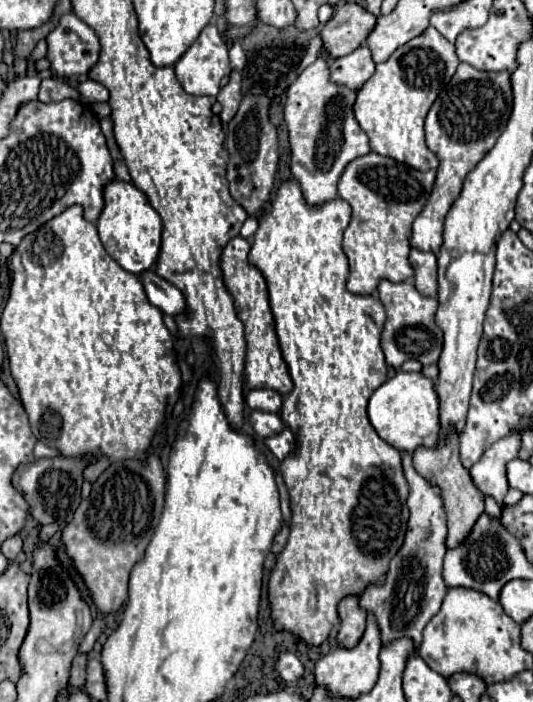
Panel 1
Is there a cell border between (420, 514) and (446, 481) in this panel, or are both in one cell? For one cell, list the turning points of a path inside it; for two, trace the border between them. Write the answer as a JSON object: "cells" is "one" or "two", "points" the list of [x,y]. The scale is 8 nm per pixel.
{"cells":"two","points":[[412,454],[412,464],[415,471],[431,483],[431,485],[436,485],[440,489],[440,496],[446,515],[447,536],[445,545],[448,550]]}

